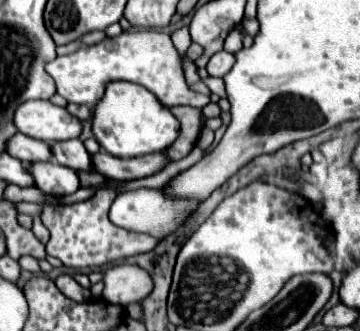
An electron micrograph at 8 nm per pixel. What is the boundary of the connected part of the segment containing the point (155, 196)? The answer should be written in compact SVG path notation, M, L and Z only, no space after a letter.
M136 189L116 197L110 209L110 221L122 229L140 231L154 235L156 239L164 239L166 235L174 233L194 209L196 209L194 201L172 201L170 197L164 197L160 189Z

